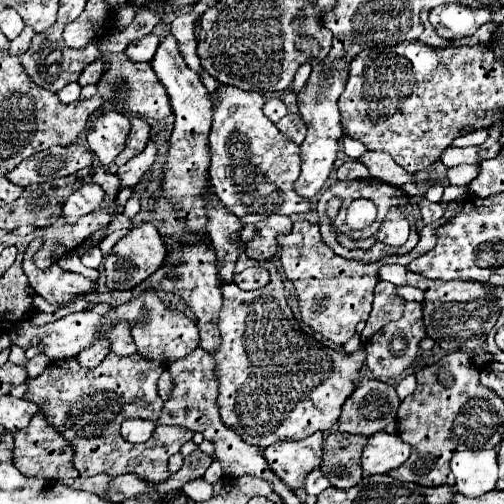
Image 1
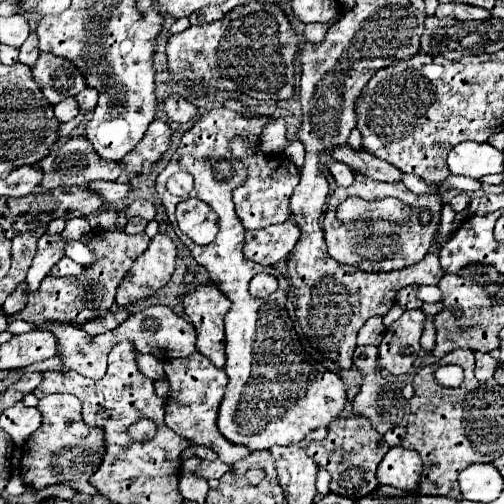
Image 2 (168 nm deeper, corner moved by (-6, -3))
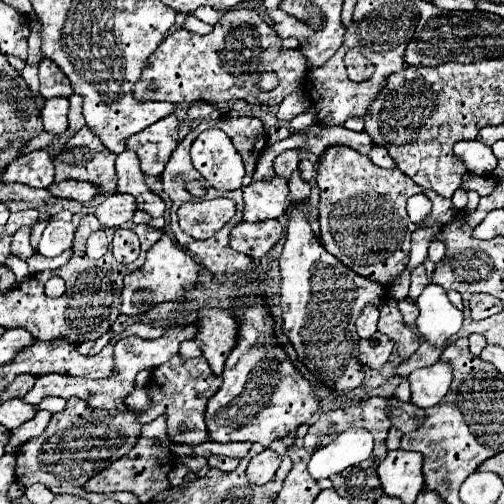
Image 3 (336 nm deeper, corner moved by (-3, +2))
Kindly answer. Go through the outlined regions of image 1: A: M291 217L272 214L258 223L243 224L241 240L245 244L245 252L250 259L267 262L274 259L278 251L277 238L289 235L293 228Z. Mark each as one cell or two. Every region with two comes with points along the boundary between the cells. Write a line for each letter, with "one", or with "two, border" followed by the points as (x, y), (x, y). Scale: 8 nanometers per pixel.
A: one

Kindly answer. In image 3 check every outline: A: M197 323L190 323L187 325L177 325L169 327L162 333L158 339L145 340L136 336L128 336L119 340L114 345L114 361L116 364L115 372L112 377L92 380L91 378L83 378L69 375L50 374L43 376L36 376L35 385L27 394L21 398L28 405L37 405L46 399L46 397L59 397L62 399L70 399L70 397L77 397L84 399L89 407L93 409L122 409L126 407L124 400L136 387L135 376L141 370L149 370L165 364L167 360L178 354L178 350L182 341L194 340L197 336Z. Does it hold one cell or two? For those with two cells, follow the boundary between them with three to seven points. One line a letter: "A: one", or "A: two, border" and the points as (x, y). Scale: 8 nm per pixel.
A: one

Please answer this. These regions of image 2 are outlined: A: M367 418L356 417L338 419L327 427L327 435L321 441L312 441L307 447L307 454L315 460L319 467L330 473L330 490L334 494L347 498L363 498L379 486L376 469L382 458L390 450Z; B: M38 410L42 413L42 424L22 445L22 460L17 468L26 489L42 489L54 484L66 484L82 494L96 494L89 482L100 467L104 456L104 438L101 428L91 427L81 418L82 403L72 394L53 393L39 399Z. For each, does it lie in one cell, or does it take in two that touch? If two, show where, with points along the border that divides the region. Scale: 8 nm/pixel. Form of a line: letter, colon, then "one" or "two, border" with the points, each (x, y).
A: one
B: one

